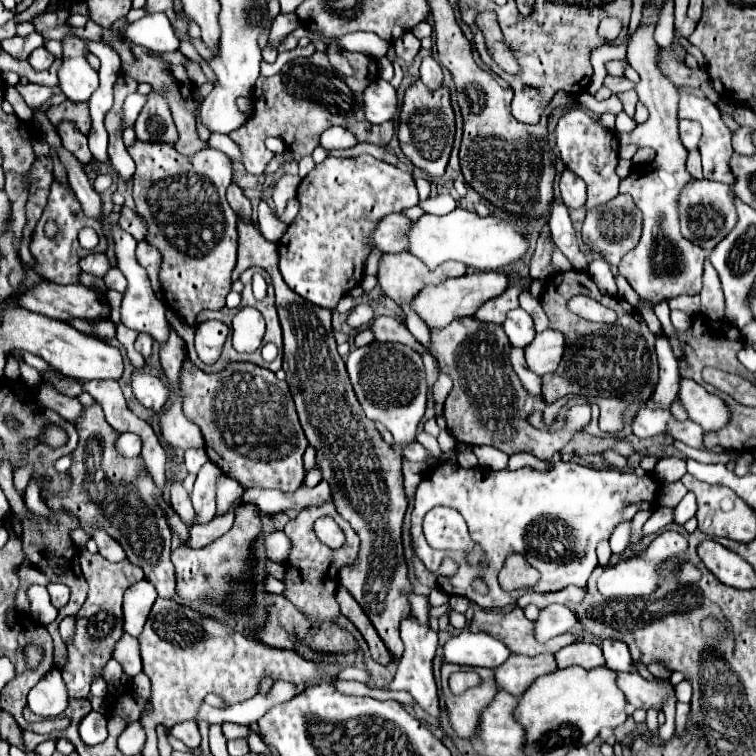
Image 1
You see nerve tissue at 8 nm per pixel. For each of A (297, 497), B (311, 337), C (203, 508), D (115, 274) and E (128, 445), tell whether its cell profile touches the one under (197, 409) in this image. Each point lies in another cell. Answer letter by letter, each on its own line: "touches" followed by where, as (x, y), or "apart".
A: touches (274, 488)
B: touches (297, 412)
C: touches (216, 465)
D: apart
E: apart

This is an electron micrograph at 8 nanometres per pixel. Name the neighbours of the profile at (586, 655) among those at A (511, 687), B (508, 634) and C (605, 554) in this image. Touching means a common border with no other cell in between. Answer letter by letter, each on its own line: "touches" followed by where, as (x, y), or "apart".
A: touches (555, 661)
B: touches (563, 647)
C: apart

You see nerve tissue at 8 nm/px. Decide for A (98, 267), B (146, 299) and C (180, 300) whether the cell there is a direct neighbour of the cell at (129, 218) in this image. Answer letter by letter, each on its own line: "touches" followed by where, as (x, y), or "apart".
A: apart
B: touches (128, 232)
C: touches (145, 221)

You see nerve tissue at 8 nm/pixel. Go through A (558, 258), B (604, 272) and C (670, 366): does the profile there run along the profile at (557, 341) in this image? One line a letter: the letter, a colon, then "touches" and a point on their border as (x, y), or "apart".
A: apart
B: apart
C: apart

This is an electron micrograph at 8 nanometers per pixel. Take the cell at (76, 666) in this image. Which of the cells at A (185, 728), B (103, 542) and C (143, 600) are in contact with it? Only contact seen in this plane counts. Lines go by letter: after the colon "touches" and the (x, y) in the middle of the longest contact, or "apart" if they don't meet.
A: apart
B: touches (109, 560)
C: touches (122, 602)

